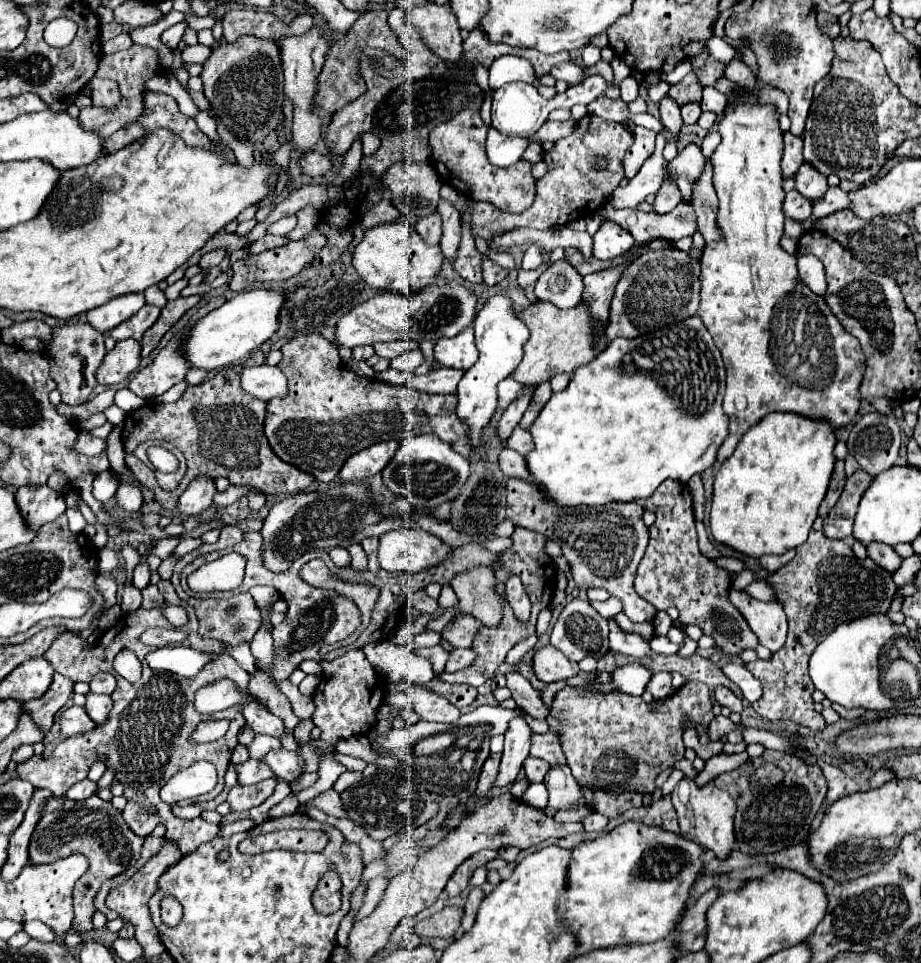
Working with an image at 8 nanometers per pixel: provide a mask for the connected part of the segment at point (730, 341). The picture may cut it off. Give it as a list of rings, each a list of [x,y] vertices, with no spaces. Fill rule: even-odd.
[[[736,86],[728,94],[728,106],[718,122],[722,142],[710,158],[714,188],[720,198],[718,224],[724,238],[718,244],[708,244],[700,258],[702,292],[698,316],[722,352],[728,372],[722,408],[730,416],[730,434],[718,450],[716,464],[722,464],[734,452],[742,434],[770,412],[798,412],[842,428],[852,422],[860,406],[858,388],[864,376],[864,356],[858,340],[842,328],[824,298],[800,282],[796,258],[780,248],[780,236],[784,232],[784,178],[780,172],[784,140],[778,116],[774,104],[750,102],[750,92]]]

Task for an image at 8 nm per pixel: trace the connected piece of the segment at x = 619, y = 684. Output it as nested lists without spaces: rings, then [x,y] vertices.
[[[630,662],[628,666],[622,666],[612,672],[612,682],[608,686],[594,686],[594,682],[590,682],[584,688],[586,690],[590,690],[590,688],[594,688],[594,690],[620,690],[620,692],[626,692],[632,696],[642,696],[650,676],[652,676],[652,670],[648,666],[638,664],[638,662]]]

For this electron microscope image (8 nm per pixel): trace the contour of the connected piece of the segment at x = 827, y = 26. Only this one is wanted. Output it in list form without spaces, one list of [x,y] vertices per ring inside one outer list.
[[[818,12],[818,28],[822,30],[822,34],[826,34],[832,40],[840,34],[838,18],[832,16],[832,14],[828,14],[828,12]]]

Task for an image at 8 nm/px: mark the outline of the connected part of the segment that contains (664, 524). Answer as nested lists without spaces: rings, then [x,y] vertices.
[[[666,480],[652,496],[634,502],[656,512],[656,522],[650,526],[650,544],[636,574],[636,592],[658,610],[676,606],[684,626],[700,626],[702,632],[712,636],[716,646],[728,656],[740,656],[744,650],[756,648],[758,636],[750,630],[738,608],[728,600],[728,592],[732,588],[732,572],[720,568],[698,548],[692,496],[688,486],[676,480]]]

